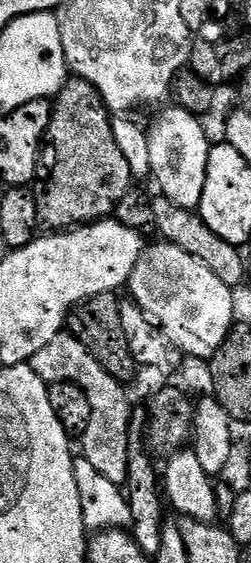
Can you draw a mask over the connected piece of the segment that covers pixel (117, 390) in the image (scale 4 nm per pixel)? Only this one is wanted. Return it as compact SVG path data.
M62 331L33 355L29 366L47 385L51 383L73 383L87 393L92 405L91 422L87 433L81 437L83 443L82 458L94 466L107 480L117 486L128 482L127 453L130 447L130 417L133 401L130 401L128 388L117 378L111 377L102 367L102 363L78 341L71 333Z

